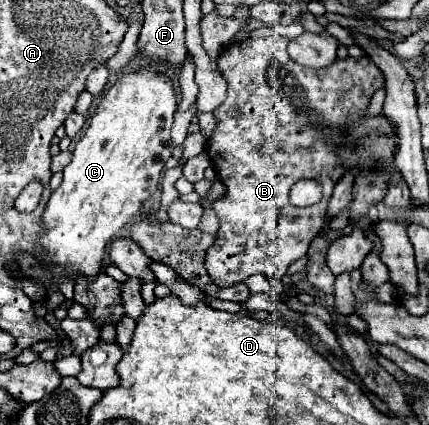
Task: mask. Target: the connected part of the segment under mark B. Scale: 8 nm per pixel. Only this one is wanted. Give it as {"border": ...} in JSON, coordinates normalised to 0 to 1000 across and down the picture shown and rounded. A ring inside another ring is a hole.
{"border":[[[618,87],[618,92],[571,92],[566,101],[529,106],[506,153],[520,181],[534,195],[529,233],[515,252],[497,261],[506,299],[483,327],[483,365],[506,393],[510,421],[524,435],[524,459],[497,478],[497,496],[510,515],[510,544],[497,576],[478,595],[483,647],[510,675],[538,675],[571,661],[580,647],[613,642],[627,656],[655,656],[669,628],[706,605],[720,586],[720,572],[734,562],[753,534],[758,496],[776,440],[809,407],[837,416],[855,402],[888,402],[902,412],[902,426],[930,402],[916,384],[925,360],[925,308],[916,289],[893,271],[851,275],[869,219],[893,200],[888,167],[879,167],[865,134],[804,134],[762,158],[725,162],[706,158],[669,129],[664,87]],[[534,252],[557,252],[557,275],[534,275]],[[618,327],[650,327],[655,346],[641,360],[604,360],[604,346]],[[697,421],[734,421],[753,440],[753,468],[720,487],[688,487],[674,478],[674,445]]]}

